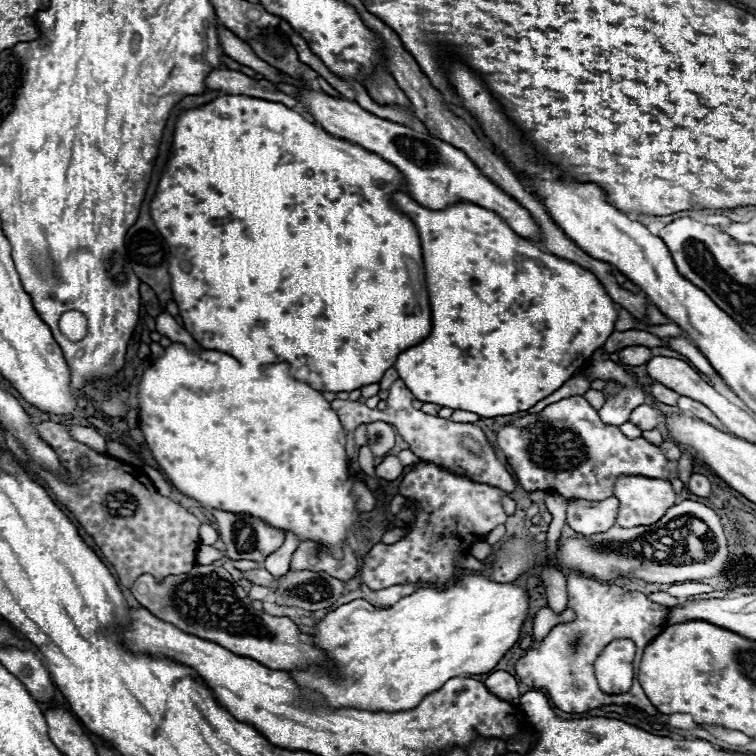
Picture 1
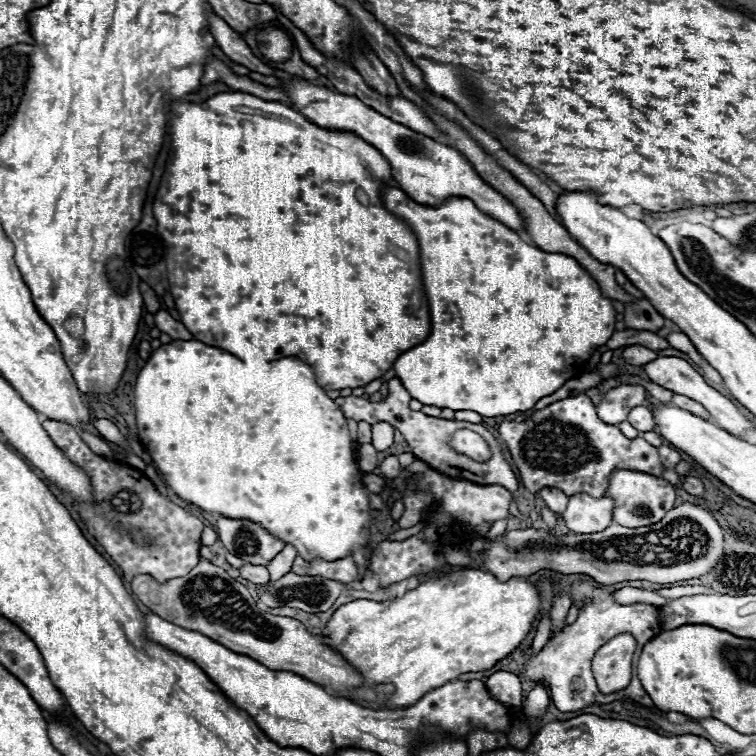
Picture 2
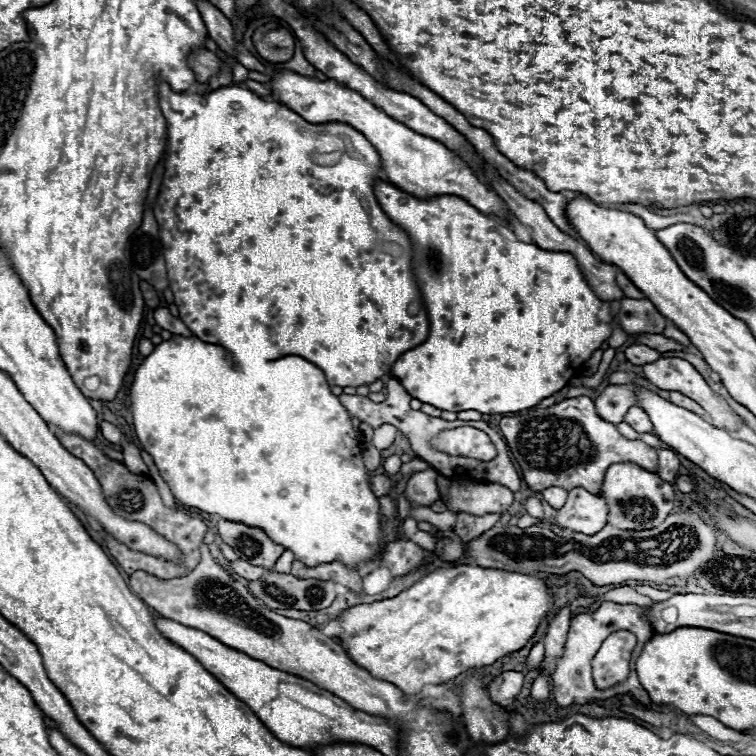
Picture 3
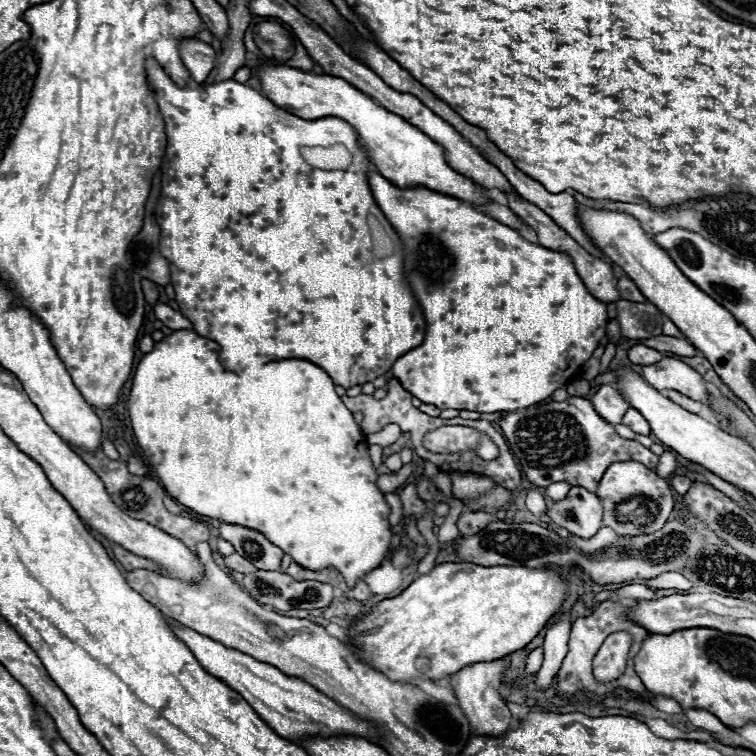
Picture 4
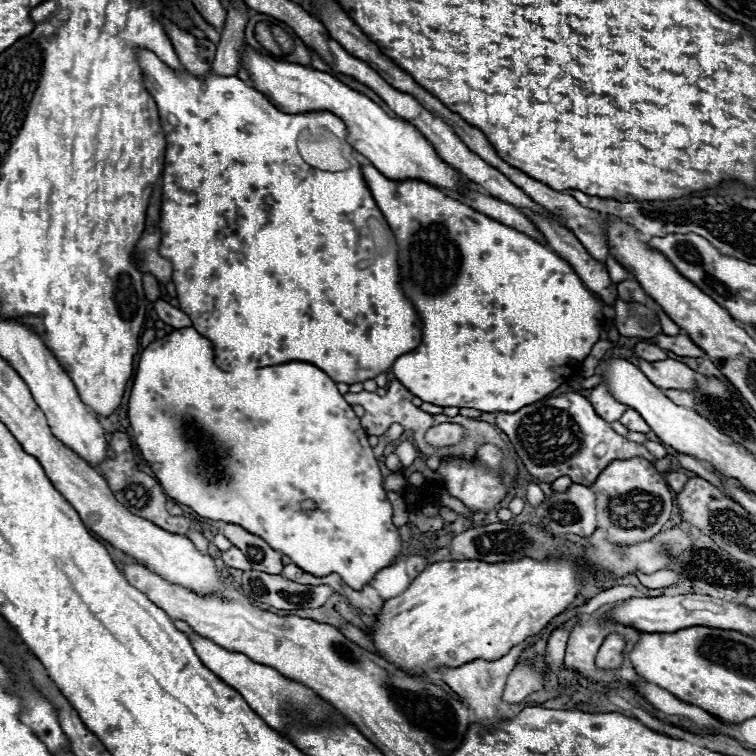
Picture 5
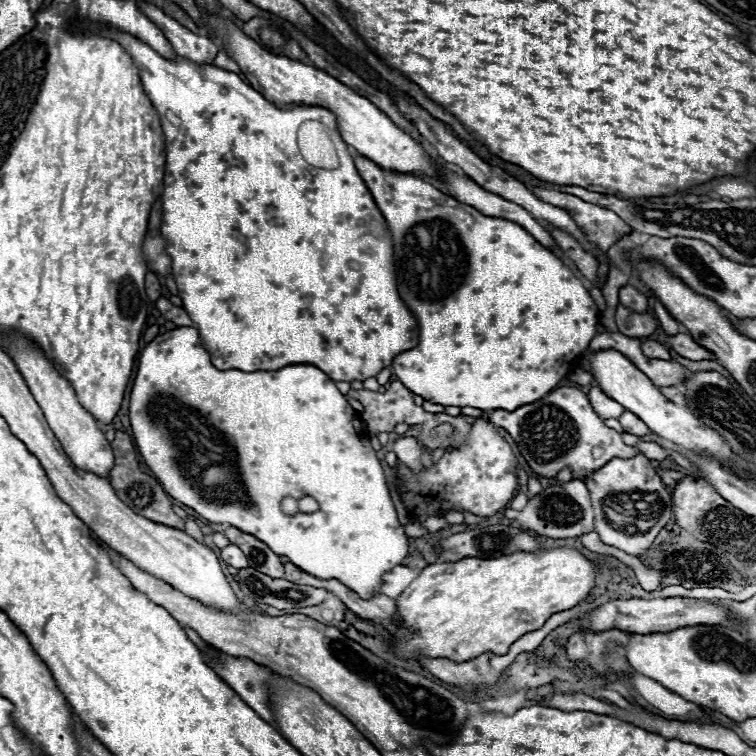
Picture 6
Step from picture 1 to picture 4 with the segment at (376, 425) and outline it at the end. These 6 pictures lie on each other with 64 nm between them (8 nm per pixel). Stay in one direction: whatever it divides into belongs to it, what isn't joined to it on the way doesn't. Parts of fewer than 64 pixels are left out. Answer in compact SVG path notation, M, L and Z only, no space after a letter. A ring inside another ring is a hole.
M388 424L384 430L376 432L376 434L367 435L367 442L369 445L380 444L380 446L390 446L398 440L398 436L402 434L398 424Z

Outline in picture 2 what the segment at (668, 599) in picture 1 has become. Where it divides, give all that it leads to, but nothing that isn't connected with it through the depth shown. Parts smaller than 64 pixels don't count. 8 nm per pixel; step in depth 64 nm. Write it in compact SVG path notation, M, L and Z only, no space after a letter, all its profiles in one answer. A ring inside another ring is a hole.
M630 586L616 590L612 596L614 596L614 600L616 600L618 604L636 604L636 602L642 602L642 604L660 606L660 604L666 604L666 602L668 602L666 598L662 598L662 596L654 594L654 592L638 590L638 588L630 588Z

